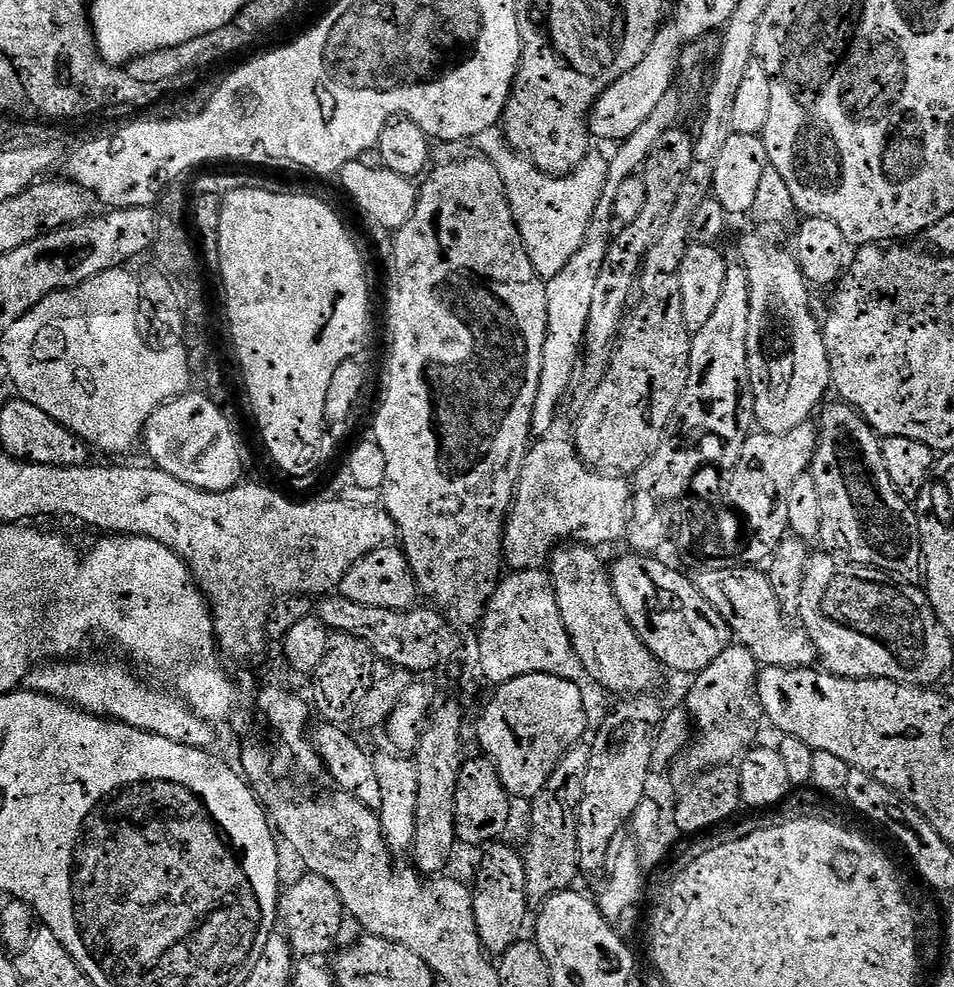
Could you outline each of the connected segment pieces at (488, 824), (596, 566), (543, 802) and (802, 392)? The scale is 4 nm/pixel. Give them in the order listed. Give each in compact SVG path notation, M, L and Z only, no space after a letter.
M487 758L465 759L460 765L456 787L456 839L461 845L488 846L499 841L512 820L513 797L509 796L495 764Z
M579 542L560 546L550 557L550 575L556 588L558 610L582 662L587 679L597 680L618 694L647 692L662 673L656 656L640 641L616 597L609 565L595 547Z
M583 783L556 784L548 787L531 801L532 837L528 840L528 852L524 856L528 899L539 906L554 894L567 892L573 887L576 876L581 875L579 862L579 818L580 804L584 798Z
M744 244L738 258L750 274L748 369L754 394L755 423L765 432L786 434L786 430L794 430L794 426L809 423L817 409L825 403L824 395L832 388L832 371L830 358L826 354L824 329L821 321L816 321L816 316L812 313L812 296L808 293L810 285L789 249L787 252L780 244Z

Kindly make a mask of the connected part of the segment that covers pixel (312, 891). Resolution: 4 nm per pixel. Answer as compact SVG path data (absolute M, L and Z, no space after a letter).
M304 874L297 884L283 889L278 920L297 957L324 958L340 936L340 915L345 912L342 898L326 878Z

